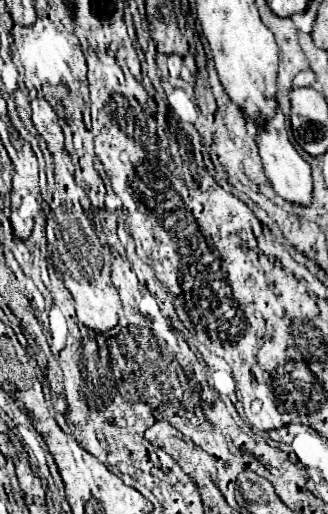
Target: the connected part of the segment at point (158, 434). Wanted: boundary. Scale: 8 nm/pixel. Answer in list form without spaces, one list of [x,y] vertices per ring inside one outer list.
[[[156,422],[146,430],[144,438],[170,454],[196,484],[204,484],[204,480],[216,480],[216,466],[212,456],[168,422]]]

